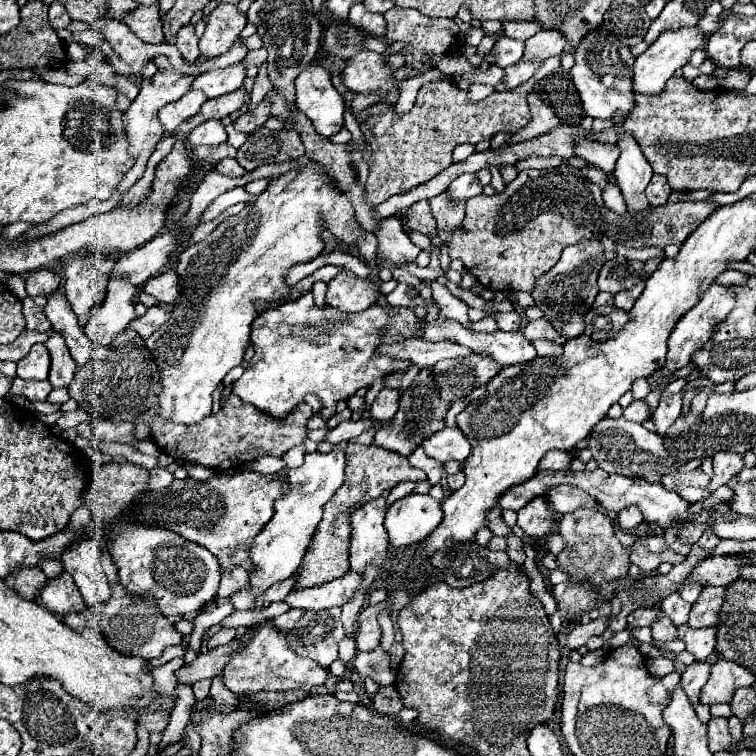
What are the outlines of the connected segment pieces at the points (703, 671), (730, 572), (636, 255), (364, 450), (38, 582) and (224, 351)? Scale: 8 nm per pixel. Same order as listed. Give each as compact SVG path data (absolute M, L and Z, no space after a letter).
M694 661L692 665L686 667L686 671L682 673L682 689L686 691L688 699L692 705L698 703L698 695L700 695L700 689L706 685L708 681L708 675L710 675L710 665L708 663L702 663L702 661Z
M724 555L724 557L710 557L704 559L690 575L688 579L706 585L728 585L730 581L736 581L740 577L740 569L752 565L748 559L742 559L740 555Z
M616 245L616 253L626 257L626 259L640 259L640 261L650 261L650 259L660 259L664 257L664 249L660 247L646 247L646 249L624 249L624 245Z
M350 443L346 447L346 477L342 487L334 493L334 497L324 505L324 517L312 537L312 545L308 547L304 561L300 565L300 577L296 581L296 589L306 589L314 585L322 585L326 581L342 577L348 565L348 547L350 547L350 513L364 503L378 499L382 491L396 487L402 481L424 481L426 473L408 463L406 457L398 453L390 453L386 449L378 449L376 445L356 445Z
M20 567L8 577L4 577L4 583L16 589L26 599L36 599L38 589L42 587L42 581L46 581L46 575L38 567Z
M310 161L308 165L274 177L252 205L244 207L238 215L228 217L204 241L194 243L180 253L176 265L176 273L180 277L180 295L172 305L170 319L146 341L146 347L152 351L154 361L162 371L160 407L152 409L152 413L144 413L136 421L136 439L150 437L146 421L154 415L176 423L194 425L212 411L212 391L232 367L242 365L244 351L250 347L250 325L260 315L256 303L276 303L290 295L292 287L286 283L286 273L292 265L308 263L322 255L326 245L322 231L330 231L344 245L356 245L364 239L364 229L356 221L350 199L336 187L332 177L318 161Z

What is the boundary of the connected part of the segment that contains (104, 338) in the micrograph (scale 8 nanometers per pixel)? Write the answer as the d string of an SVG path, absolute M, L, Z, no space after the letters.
M112 277L108 281L108 295L100 307L94 309L92 319L86 327L88 337L94 343L108 343L114 335L128 327L134 317L138 287L128 279Z

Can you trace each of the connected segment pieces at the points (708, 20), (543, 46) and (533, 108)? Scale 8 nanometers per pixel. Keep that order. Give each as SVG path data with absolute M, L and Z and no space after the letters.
M706 15L706 17L702 17L702 21L698 23L698 27L704 33L714 33L716 29L720 29L720 21L722 21L722 17L710 17L710 15Z
M538 31L534 37L526 41L524 57L526 61L546 61L548 57L560 57L564 53L566 39L554 31Z
M536 93L528 95L530 99L530 113L532 113L532 121L530 125L526 125L526 129L520 129L518 133L512 135L512 143L520 143L520 141L530 141L534 137L540 137L544 133L552 133L556 127L560 127L560 119L554 115L554 111L542 103L542 99Z

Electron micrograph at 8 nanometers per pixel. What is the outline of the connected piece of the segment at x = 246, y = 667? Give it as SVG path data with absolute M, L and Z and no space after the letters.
M262 621L262 629L254 633L254 641L230 661L230 665L224 669L224 685L236 693L236 695L252 695L260 691L296 691L302 687L314 687L314 685L324 685L328 679L328 669L318 665L316 661L298 657L292 653L286 645L286 633L274 631L272 621Z

